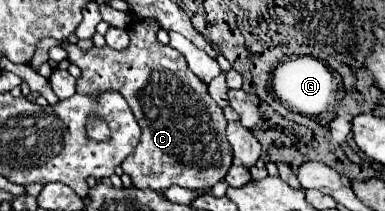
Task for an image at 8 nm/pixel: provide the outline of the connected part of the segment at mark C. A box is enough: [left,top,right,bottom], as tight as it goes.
[61,21,233,191]

